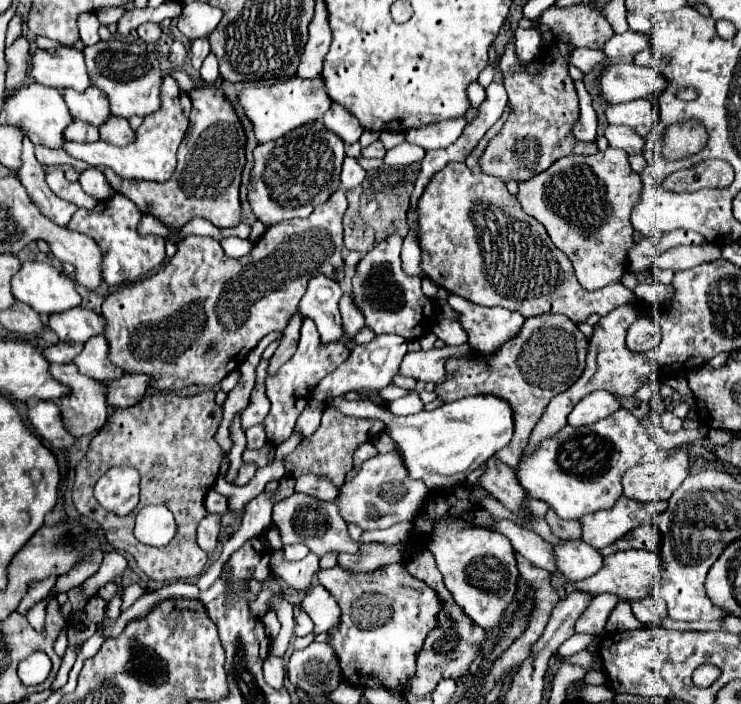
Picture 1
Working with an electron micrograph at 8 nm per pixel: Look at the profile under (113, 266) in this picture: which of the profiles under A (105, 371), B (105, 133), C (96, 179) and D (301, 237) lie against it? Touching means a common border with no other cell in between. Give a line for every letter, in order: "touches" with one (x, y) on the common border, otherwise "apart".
A: apart
B: apart
C: touches (106, 199)
D: touches (128, 284)

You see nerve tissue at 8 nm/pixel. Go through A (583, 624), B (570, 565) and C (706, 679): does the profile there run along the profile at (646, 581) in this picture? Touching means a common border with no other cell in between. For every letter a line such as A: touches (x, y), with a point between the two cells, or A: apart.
A: touches (610, 593)
B: touches (592, 574)
C: apart

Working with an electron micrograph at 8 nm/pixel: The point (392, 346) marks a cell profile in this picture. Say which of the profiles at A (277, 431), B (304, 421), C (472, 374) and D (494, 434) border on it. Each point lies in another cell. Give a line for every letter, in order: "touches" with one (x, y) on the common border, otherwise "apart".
A: touches (332, 371)
B: touches (317, 398)
C: apart
D: touches (333, 396)

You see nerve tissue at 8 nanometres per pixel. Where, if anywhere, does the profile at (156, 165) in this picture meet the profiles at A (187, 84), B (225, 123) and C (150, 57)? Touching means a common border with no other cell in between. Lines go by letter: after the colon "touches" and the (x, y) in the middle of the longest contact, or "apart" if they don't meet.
A: touches (178, 84)
B: touches (175, 155)
C: touches (160, 99)

